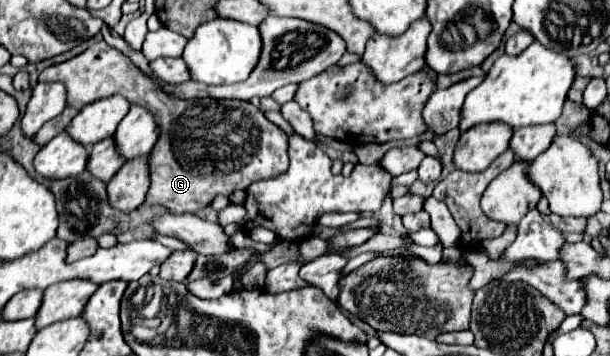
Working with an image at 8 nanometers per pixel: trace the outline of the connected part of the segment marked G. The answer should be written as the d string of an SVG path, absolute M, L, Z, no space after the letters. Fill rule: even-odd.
M103 40L91 44L83 54L45 68L39 74L45 82L63 82L67 86L69 106L81 110L93 100L101 100L113 94L125 96L131 104L141 104L155 114L161 128L161 136L149 156L151 188L147 204L161 204L173 214L195 212L211 204L217 194L231 194L233 190L245 190L255 178L275 178L289 166L287 158L287 134L265 118L265 114L243 100L175 100L163 94L153 82L139 72L131 62ZM193 150L197 156L195 166L189 160L181 164Z

